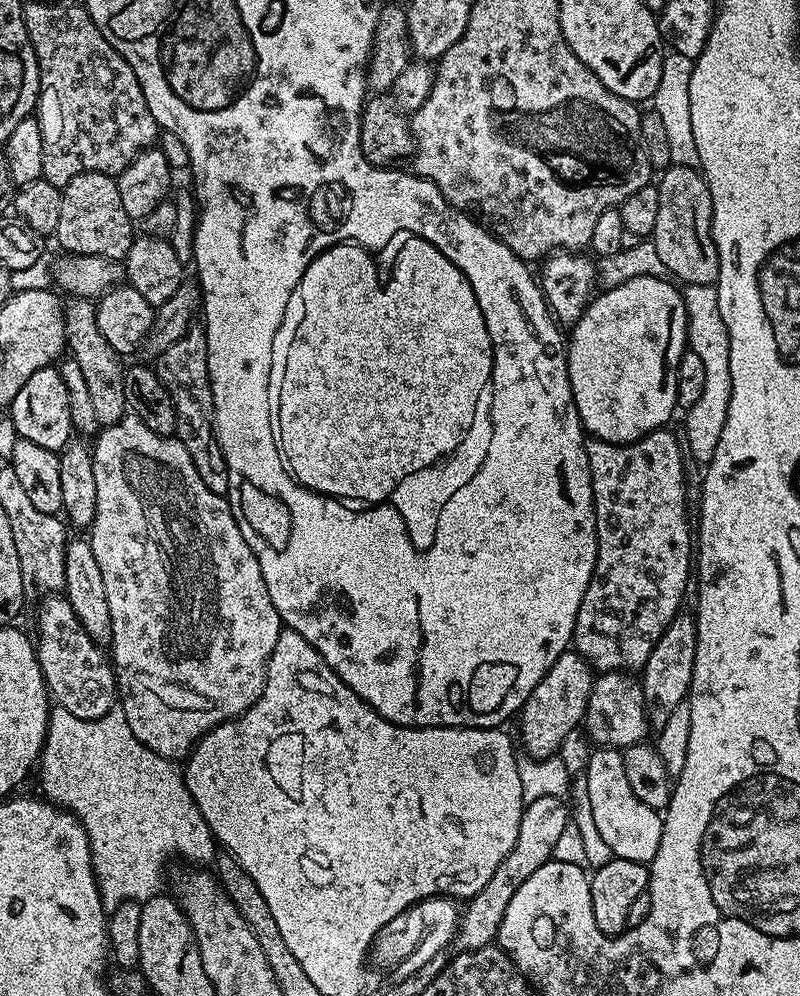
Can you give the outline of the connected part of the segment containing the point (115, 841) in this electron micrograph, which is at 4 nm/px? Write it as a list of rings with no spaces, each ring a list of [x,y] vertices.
[[[59,706],[51,709],[48,735],[38,761],[43,795],[51,803],[71,812],[83,826],[92,851],[92,873],[100,885],[100,899],[109,909],[117,908],[119,904],[143,902],[157,895],[163,889],[160,887],[164,884],[164,863],[171,856],[211,861],[217,855],[217,841],[184,785],[181,769],[172,764],[175,763],[169,757],[159,756],[134,738],[123,707],[114,706],[97,720],[74,718],[70,710]]]

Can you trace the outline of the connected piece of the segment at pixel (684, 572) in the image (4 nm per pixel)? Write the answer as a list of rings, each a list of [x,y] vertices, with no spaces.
[[[668,430],[649,432],[641,440],[632,444],[607,444],[604,440],[595,438],[587,441],[588,469],[592,475],[592,506],[596,510],[596,565],[590,578],[590,586],[582,594],[582,606],[578,606],[578,618],[574,626],[572,644],[575,651],[580,653],[583,660],[587,660],[597,673],[601,672],[627,672],[643,669],[650,658],[650,650],[662,638],[666,626],[681,611],[680,599],[688,588],[688,567],[694,564],[694,532],[688,529],[688,508],[684,505],[684,456],[682,444],[679,439],[668,433]]]

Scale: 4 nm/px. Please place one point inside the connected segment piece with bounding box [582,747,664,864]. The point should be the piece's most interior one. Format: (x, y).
(633, 830)

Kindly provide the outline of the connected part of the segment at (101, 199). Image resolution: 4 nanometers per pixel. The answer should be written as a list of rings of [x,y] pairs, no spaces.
[[[83,172],[73,178],[68,184],[63,185],[62,214],[58,218],[54,240],[57,240],[64,247],[63,251],[65,253],[75,254],[77,256],[104,256],[107,260],[123,261],[134,239],[132,227],[134,227],[134,221],[132,217],[126,214],[126,210],[122,206],[120,185],[109,173]]]

